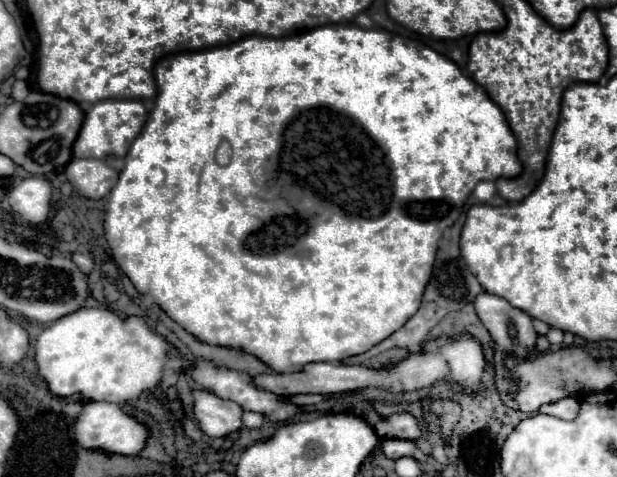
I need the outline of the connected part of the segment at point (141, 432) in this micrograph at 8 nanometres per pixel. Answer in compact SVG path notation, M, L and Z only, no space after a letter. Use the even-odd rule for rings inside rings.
M93 401L83 403L81 413L75 417L73 433L75 441L83 449L97 449L115 455L137 455L147 441L147 429L133 417L125 415L123 409L113 403L93 403Z

